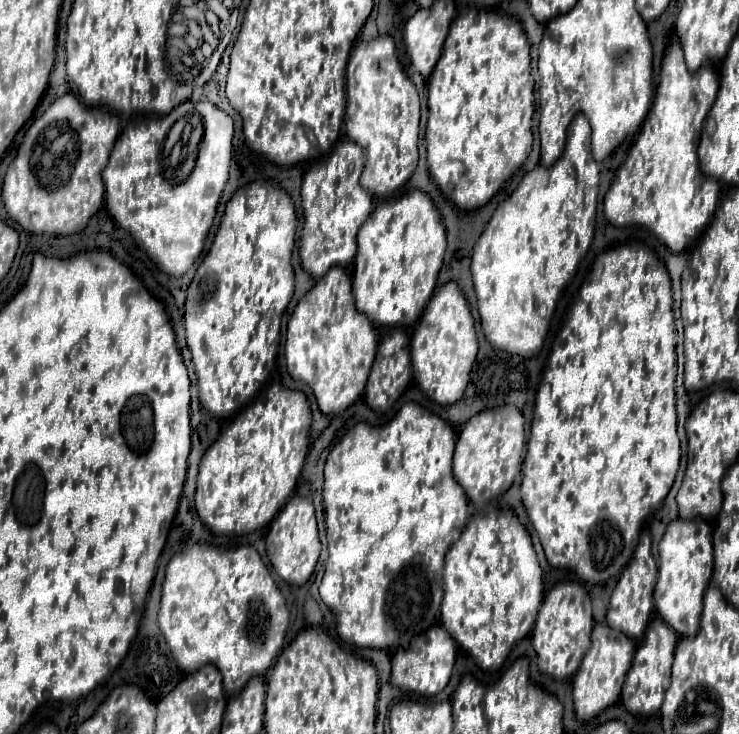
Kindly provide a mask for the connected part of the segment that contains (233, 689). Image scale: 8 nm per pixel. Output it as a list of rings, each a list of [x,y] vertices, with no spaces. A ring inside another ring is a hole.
[[[194,544],[186,552],[178,552],[166,566],[162,586],[162,604],[158,612],[160,632],[164,634],[176,664],[186,672],[196,672],[204,664],[216,664],[224,676],[224,692],[236,696],[244,684],[256,676],[264,676],[278,658],[288,630],[288,616],[284,596],[252,546],[238,550],[224,550],[210,544]]]

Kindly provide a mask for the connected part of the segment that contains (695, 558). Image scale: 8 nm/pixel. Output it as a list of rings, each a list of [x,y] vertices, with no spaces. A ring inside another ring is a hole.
[[[674,520],[660,542],[660,574],[654,588],[656,614],[682,638],[694,638],[700,628],[702,598],[712,578],[712,526]]]

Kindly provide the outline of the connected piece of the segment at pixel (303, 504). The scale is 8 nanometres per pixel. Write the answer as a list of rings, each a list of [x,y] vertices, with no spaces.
[[[292,496],[288,500],[288,504],[280,510],[280,514],[274,518],[270,526],[270,532],[266,536],[266,552],[268,552],[270,564],[286,582],[294,586],[302,586],[310,580],[320,556],[320,538],[316,530],[314,504],[310,498]]]

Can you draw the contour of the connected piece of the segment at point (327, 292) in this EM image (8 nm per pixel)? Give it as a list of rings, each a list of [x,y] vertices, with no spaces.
[[[342,268],[330,270],[296,304],[286,334],[286,364],[292,380],[308,384],[322,414],[340,414],[364,392],[376,354],[376,330],[354,306],[350,278]]]

